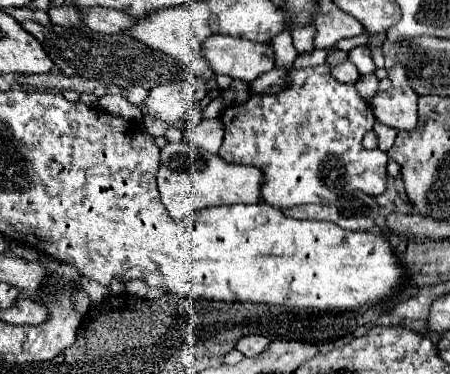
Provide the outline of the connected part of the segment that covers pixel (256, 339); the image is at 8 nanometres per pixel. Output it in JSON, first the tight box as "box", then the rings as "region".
{"box":[235,335,269,357],"region":[[[249,335],[249,337],[243,337],[237,341],[235,349],[241,351],[245,357],[257,357],[259,353],[263,353],[269,345],[269,339],[263,337],[263,335]]]}

